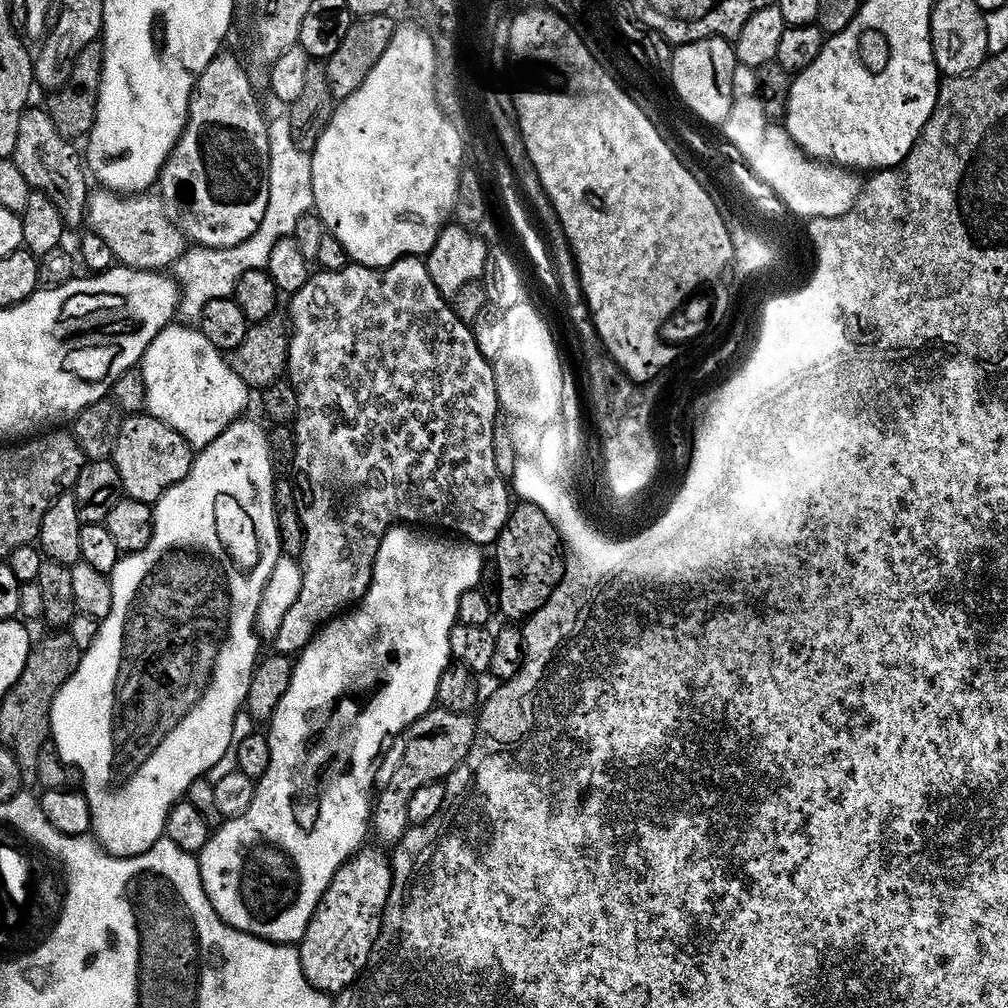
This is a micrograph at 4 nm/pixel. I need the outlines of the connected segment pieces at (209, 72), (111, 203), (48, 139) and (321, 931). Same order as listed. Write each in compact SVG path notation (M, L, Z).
M217 55L200 73L188 123L184 125L184 131L162 169L165 177L174 178L179 184L192 184L192 176L187 168L192 158L192 146L205 143L204 135L211 124L250 124L251 131L257 134L265 120L265 109L251 88L243 63L237 58L235 60L232 56L224 55Z
M112 190L95 193L90 208L100 212L94 231L106 242L117 261L134 268L159 269L160 264L172 266L186 250L186 237L170 213L169 205L159 195L117 194Z
M30 106L25 109L22 121L19 123L18 143L15 146L15 154L12 157L14 163L20 168L22 174L28 180L31 189L49 193L58 206L59 213L62 214L64 225L67 229L81 226L90 204L90 192L88 196L88 166L83 153L73 145L75 144L69 137L53 122L51 113L44 107L35 108Z
M361 850L355 856L344 861L340 869L334 874L332 881L324 892L312 920L303 929L304 941L298 944L302 970L311 984L332 994L343 990L364 971L368 963L368 955L372 952L374 933L378 928L378 921L384 911L390 886L392 885L392 861L380 852Z

